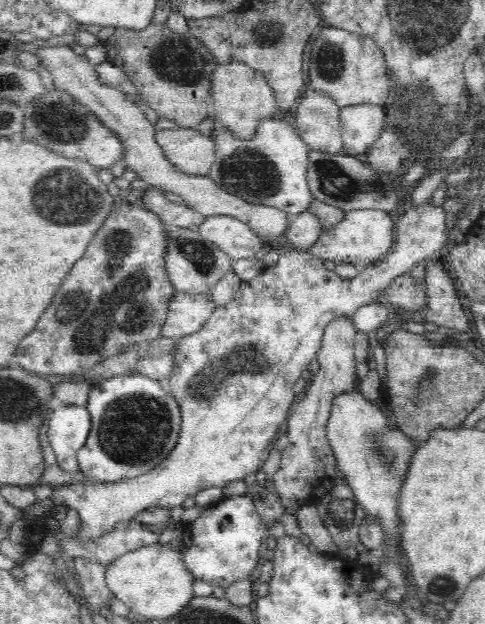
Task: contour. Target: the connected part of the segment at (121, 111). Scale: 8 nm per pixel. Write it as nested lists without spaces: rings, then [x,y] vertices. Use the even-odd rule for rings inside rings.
[[[70,45],[39,48],[36,55],[46,71],[51,73],[54,88],[66,91],[77,103],[90,109],[97,116],[97,119],[105,124],[105,127],[115,132],[124,147],[124,165],[137,173],[137,177],[143,179],[149,187],[165,192],[171,191],[180,195],[187,207],[202,213],[204,216],[223,213],[240,219],[270,246],[282,238],[287,225],[292,220],[287,212],[274,207],[253,205],[231,195],[217,185],[208,175],[191,175],[178,172],[163,153],[162,147],[157,143],[155,126],[147,120],[143,110],[133,100],[127,98],[127,94],[123,91],[113,89],[101,82],[95,66],[85,55],[77,55]]]

